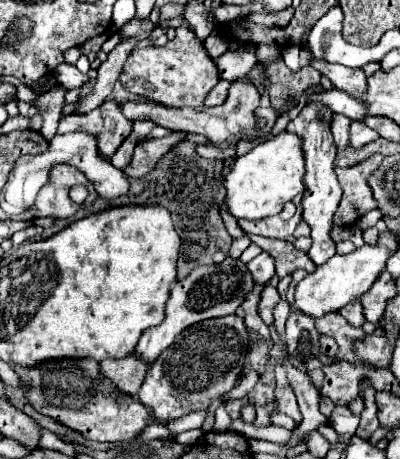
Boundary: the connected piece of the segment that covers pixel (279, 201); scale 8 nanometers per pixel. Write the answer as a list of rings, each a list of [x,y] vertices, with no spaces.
[[[284,130],[278,136],[260,142],[246,156],[240,156],[234,162],[232,172],[224,178],[228,210],[232,212],[234,218],[246,220],[260,220],[266,216],[280,214],[282,206],[304,190],[302,178],[304,178],[302,138],[296,136],[294,132]]]

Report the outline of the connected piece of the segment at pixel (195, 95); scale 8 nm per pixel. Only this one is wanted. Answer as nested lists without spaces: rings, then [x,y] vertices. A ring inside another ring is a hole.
[[[178,26],[176,38],[164,46],[150,44],[144,48],[134,48],[120,74],[120,82],[128,92],[142,94],[172,108],[200,108],[204,96],[218,84],[218,80],[220,74],[216,64],[204,50],[204,44],[194,36],[194,32],[188,26]]]

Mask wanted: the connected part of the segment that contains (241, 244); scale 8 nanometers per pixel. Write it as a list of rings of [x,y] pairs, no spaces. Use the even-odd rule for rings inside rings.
[[[242,236],[242,238],[234,238],[228,254],[230,254],[232,258],[240,258],[240,254],[242,254],[242,252],[244,252],[248,246],[250,246],[250,240],[248,240],[246,236]]]

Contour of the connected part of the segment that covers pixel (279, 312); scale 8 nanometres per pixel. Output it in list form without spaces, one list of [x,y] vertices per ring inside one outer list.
[[[282,300],[276,308],[274,308],[274,324],[276,324],[276,332],[282,336],[284,334],[284,324],[290,312],[290,304],[286,300]]]

